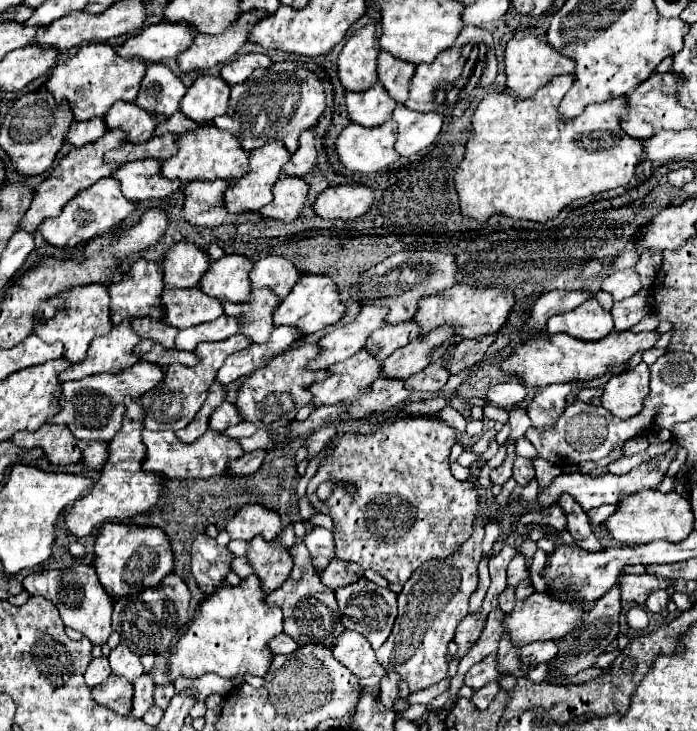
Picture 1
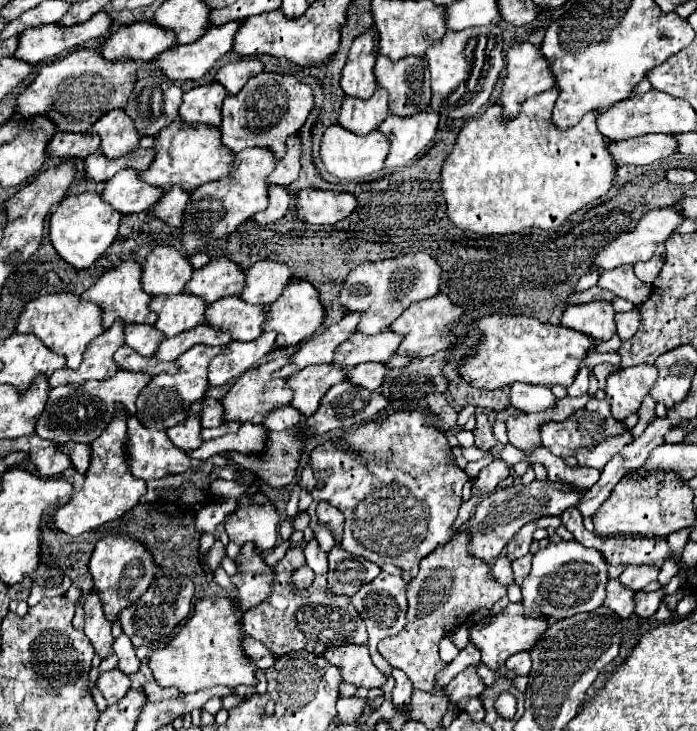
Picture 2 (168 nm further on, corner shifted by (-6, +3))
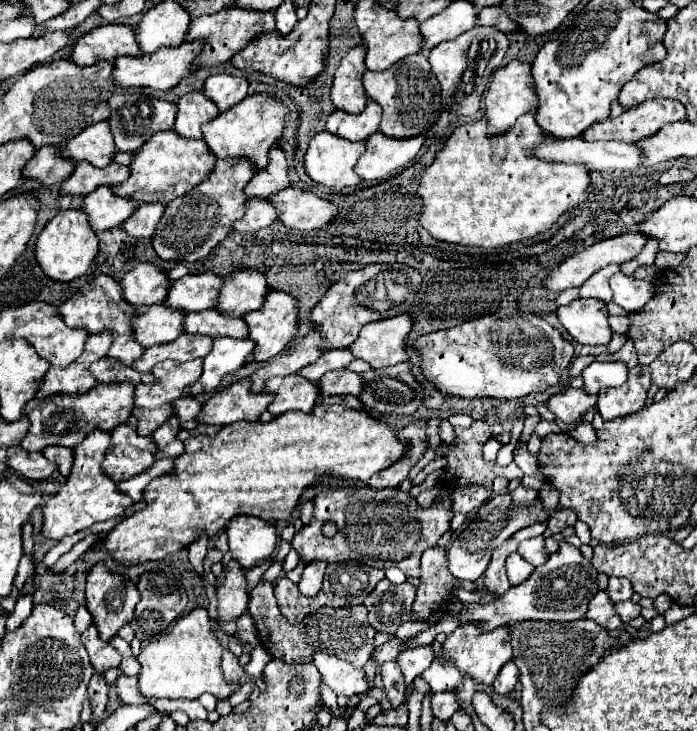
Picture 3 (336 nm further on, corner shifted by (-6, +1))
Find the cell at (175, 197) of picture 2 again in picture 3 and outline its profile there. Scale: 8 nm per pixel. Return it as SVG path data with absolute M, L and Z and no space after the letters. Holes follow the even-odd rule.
M140 205L122 223L122 229L132 237L152 237L162 213L164 213L164 205Z

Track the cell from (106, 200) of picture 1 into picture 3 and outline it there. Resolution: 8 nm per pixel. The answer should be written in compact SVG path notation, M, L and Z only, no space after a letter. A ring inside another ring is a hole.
M80 209L58 213L38 235L34 243L34 257L44 275L52 281L72 281L84 275L98 253L98 239L94 229L86 225L86 215Z

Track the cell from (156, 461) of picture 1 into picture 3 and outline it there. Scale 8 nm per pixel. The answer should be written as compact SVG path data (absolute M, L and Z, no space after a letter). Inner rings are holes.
M134 417L118 425L110 433L110 437L111 446L101 464L101 470L116 483L132 479L156 461L154 441L150 441L150 437L140 437L136 433Z

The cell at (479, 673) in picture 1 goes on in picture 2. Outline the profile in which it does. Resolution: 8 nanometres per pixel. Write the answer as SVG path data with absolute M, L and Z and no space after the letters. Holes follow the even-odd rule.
M478 665L466 667L462 673L458 673L448 685L446 685L446 693L450 697L452 703L462 701L464 697L480 697L482 691L486 689L482 677L478 675Z

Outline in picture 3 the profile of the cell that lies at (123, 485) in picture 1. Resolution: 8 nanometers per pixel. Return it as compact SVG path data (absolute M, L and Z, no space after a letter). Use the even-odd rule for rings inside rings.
M96 429L94 433L88 433L86 439L72 449L74 453L74 463L70 469L70 475L66 477L66 485L60 487L56 495L50 497L48 503L44 503L42 513L44 513L44 525L42 525L42 535L52 541L60 541L66 535L74 535L78 531L88 529L90 525L114 517L124 517L124 511L132 505L132 499L116 491L116 483L110 481L100 471L102 457L106 449L110 447L110 433L102 433Z

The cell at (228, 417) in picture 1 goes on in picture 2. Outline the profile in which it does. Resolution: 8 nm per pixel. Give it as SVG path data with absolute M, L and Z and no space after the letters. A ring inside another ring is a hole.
M206 397L204 399L204 411L202 411L202 425L204 427L218 427L222 425L226 419L224 419L224 411L222 411L222 403L212 399L212 397Z

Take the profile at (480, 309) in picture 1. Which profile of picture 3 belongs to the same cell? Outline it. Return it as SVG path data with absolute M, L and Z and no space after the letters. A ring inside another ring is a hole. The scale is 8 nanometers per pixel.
M396 315L374 321L360 329L358 339L348 347L356 359L370 363L370 367L390 367L406 361L404 339L414 321L410 315Z

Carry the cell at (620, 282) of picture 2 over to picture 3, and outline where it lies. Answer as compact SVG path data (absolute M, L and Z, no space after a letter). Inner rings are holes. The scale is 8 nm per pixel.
M608 265L604 269L600 269L598 273L594 273L582 287L580 287L580 297L594 297L598 301L610 303L612 301L612 289L608 285L610 277L620 271L618 265Z

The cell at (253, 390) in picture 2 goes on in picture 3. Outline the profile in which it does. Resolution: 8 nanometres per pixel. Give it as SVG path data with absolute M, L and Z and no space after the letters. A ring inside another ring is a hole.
M240 379L234 385L214 393L196 415L204 425L230 425L236 421L256 421L272 397L266 393L250 393L250 379Z

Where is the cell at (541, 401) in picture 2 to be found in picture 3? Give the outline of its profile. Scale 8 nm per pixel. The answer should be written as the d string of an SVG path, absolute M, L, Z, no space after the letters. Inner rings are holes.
M568 387L566 391L552 395L546 403L556 419L560 419L562 423L572 423L580 419L590 407L596 407L596 395L590 395L584 389Z

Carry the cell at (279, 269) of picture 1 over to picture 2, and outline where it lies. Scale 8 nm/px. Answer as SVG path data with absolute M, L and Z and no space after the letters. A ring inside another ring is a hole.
M258 261L246 269L246 287L242 299L248 303L270 305L274 303L292 281L290 267L280 261Z

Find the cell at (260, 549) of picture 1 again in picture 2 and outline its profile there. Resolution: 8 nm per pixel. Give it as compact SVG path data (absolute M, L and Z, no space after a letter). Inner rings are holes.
M246 543L242 547L236 563L242 565L242 569L238 567L238 573L232 577L232 583L238 589L236 601L242 611L248 611L270 595L276 575L252 543Z

